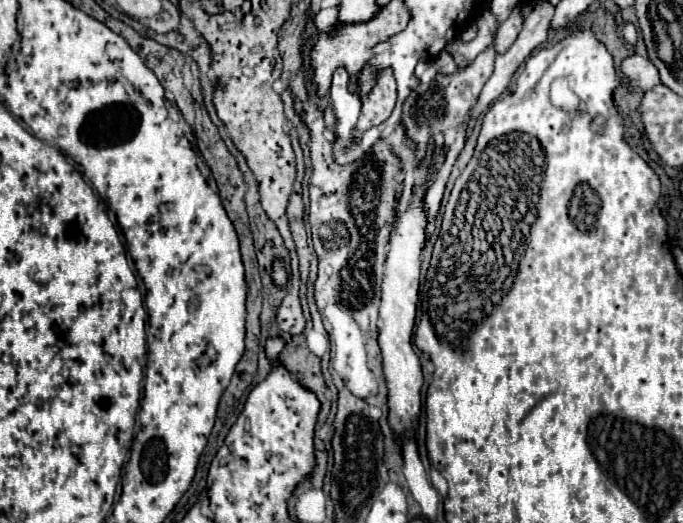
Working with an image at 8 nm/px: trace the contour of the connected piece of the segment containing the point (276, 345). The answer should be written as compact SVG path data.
M280 337L268 339L268 343L266 343L266 353L268 353L268 357L270 357L270 359L278 359L282 347L284 347L284 341L282 341Z

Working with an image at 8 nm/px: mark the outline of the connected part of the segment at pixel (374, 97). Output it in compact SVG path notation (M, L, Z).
M390 69L382 71L376 75L376 87L372 89L372 93L368 93L361 97L362 108L360 119L356 123L356 129L352 134L352 141L358 143L364 135L364 131L368 131L374 125L380 125L382 121L386 121L394 109L396 103L396 81Z

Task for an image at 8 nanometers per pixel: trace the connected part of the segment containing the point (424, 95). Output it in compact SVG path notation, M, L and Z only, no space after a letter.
M488 47L466 69L458 69L450 75L438 73L430 83L420 83L418 89L414 89L414 93L410 93L410 97L404 101L402 125L406 129L406 135L414 141L414 155L418 161L426 159L428 145L434 139L434 131L444 133L448 129L458 129L466 121L484 83L490 79L494 71L494 59L496 59L496 53L492 47Z

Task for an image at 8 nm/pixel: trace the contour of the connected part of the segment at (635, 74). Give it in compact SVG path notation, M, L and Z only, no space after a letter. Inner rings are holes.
M638 53L624 57L620 63L620 69L622 69L626 81L632 85L634 91L644 93L644 91L648 91L660 83L658 69L646 57L642 57Z

